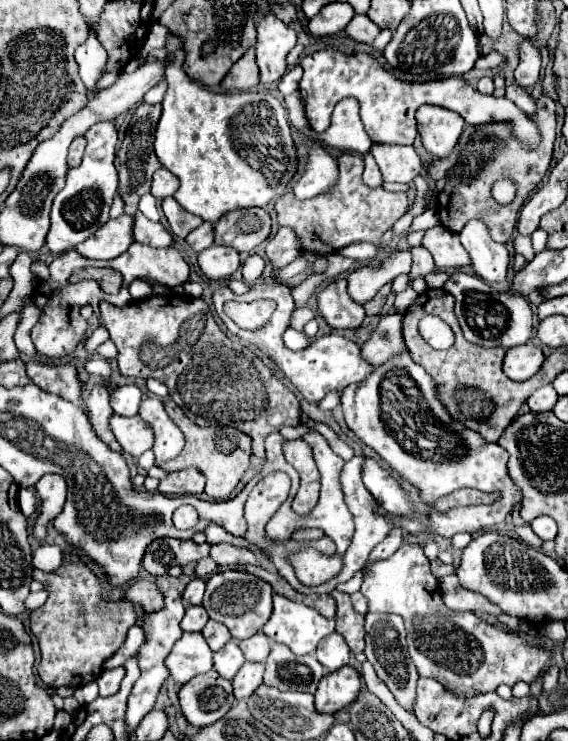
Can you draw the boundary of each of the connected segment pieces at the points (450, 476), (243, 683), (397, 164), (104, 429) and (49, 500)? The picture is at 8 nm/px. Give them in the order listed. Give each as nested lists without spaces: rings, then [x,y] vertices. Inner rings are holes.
[[[401,353],[379,365],[363,383],[349,385],[343,391],[341,407],[349,429],[399,473],[401,479],[419,491],[421,501],[429,507],[429,531],[435,537],[451,539],[459,531],[475,533],[505,521],[505,517],[521,505],[521,489],[517,489],[509,477],[507,451],[497,443],[487,443],[477,431],[453,419],[437,395],[437,385],[425,369],[413,363],[409,353]],[[461,487],[485,493],[499,491],[501,499],[491,505],[449,509],[447,513],[435,509],[437,499]]]
[[[245,661],[243,667],[237,671],[237,675],[233,677],[235,697],[237,699],[247,699],[263,683],[263,671],[265,671],[263,663]]]
[[[371,145],[373,159],[377,161],[385,181],[411,183],[415,175],[423,173],[423,165],[413,147],[403,145]]]
[[[101,379],[101,381],[91,389],[91,393],[89,393],[85,405],[87,405],[87,411],[89,411],[89,419],[91,419],[93,431],[101,437],[101,441],[103,441],[109,449],[121,453],[121,445],[117,443],[117,439],[113,437],[113,433],[111,433],[111,429],[109,429],[109,417],[113,415],[113,409],[111,409],[111,405],[109,405],[109,389],[107,389],[105,379]]]
[[[45,475],[39,479],[35,489],[37,489],[37,497],[41,499],[41,509],[33,523],[33,537],[39,543],[43,543],[47,539],[47,523],[53,521],[65,505],[67,485],[61,475]]]

